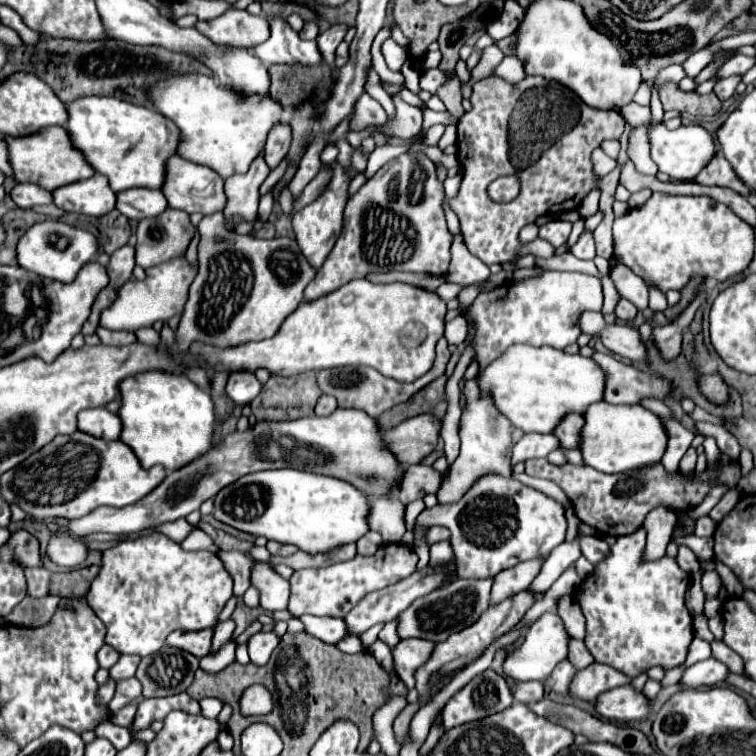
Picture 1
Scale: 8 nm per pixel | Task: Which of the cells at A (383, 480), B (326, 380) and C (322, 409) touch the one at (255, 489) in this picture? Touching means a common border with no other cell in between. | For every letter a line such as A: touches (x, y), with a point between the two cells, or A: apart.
A: touches (302, 471)
B: apart
C: apart

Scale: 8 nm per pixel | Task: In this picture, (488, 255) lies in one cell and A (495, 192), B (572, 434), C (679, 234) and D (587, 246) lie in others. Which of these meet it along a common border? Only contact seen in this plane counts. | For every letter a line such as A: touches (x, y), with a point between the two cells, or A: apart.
A: touches (499, 177)
B: apart
C: touches (612, 238)
D: touches (594, 243)

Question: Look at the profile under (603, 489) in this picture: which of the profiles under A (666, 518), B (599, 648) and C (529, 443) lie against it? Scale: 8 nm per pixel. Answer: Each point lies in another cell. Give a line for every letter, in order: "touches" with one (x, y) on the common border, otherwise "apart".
A: touches (655, 507)
B: touches (629, 533)
C: touches (534, 457)

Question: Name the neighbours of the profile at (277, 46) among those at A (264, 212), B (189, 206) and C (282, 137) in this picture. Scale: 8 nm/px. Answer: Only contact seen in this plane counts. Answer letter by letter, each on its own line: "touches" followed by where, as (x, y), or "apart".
A: apart
B: apart
C: apart

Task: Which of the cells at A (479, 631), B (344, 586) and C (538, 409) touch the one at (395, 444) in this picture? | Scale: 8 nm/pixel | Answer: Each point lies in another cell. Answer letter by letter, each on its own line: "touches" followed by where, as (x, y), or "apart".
A: apart
B: apart
C: apart

